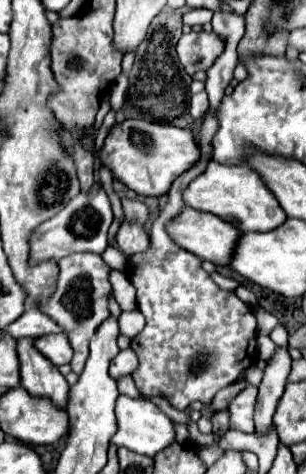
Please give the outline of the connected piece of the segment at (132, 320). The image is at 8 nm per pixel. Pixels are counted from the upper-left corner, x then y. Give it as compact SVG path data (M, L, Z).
M139 309L121 311L119 323L125 323L125 335L131 339L131 337L135 337L135 335L145 327L145 317L141 315Z

